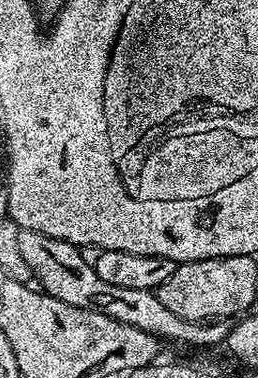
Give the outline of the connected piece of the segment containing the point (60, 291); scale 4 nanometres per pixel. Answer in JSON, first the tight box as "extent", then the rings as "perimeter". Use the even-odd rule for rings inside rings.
{"extent":[18,229,232,345],"perimeter":[[[20,229],[18,234],[18,246],[21,249],[21,256],[25,263],[29,265],[32,278],[37,282],[38,288],[42,292],[48,293],[53,299],[61,299],[61,303],[69,303],[73,307],[82,309],[92,309],[101,315],[109,315],[109,319],[117,319],[117,323],[129,323],[133,327],[141,327],[149,335],[164,339],[166,341],[185,341],[189,345],[219,345],[226,342],[232,322],[227,319],[212,319],[206,323],[198,321],[186,321],[181,319],[181,315],[173,315],[173,311],[168,311],[157,299],[154,291],[133,291],[129,287],[113,287],[113,283],[105,283],[101,275],[97,275],[95,267],[90,266],[81,259],[81,251],[78,245],[70,245],[67,241],[53,239],[44,233]]]}

